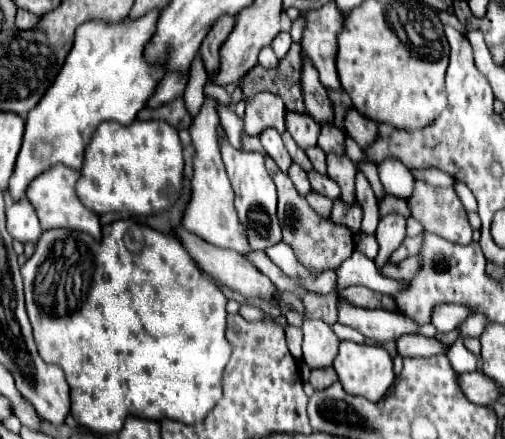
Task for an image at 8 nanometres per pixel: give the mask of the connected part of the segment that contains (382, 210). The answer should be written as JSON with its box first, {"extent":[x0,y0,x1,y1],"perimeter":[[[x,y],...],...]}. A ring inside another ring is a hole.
{"extent":[379,196,409,218],"perimeter":[[[383,196],[383,200],[379,202],[379,214],[381,216],[387,216],[391,212],[397,212],[397,214],[403,214],[405,218],[409,216],[409,208],[407,208],[407,202],[401,200],[401,198],[391,198],[391,196]]]}

